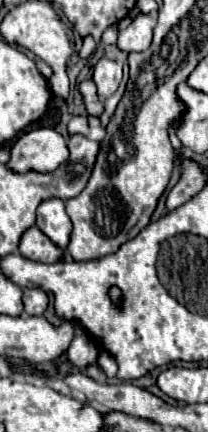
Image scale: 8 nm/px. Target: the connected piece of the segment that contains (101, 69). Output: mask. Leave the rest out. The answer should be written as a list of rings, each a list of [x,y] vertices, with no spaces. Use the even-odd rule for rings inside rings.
[[[99,60],[95,64],[95,70],[93,70],[93,82],[97,84],[97,94],[101,100],[109,98],[117,88],[119,88],[119,82],[121,82],[121,66],[113,60]]]

